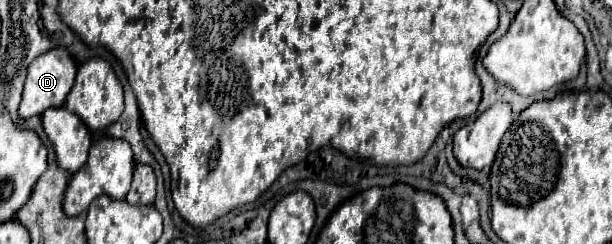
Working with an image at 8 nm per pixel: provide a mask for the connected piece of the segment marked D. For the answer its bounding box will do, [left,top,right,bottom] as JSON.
[19,47,77,119]

